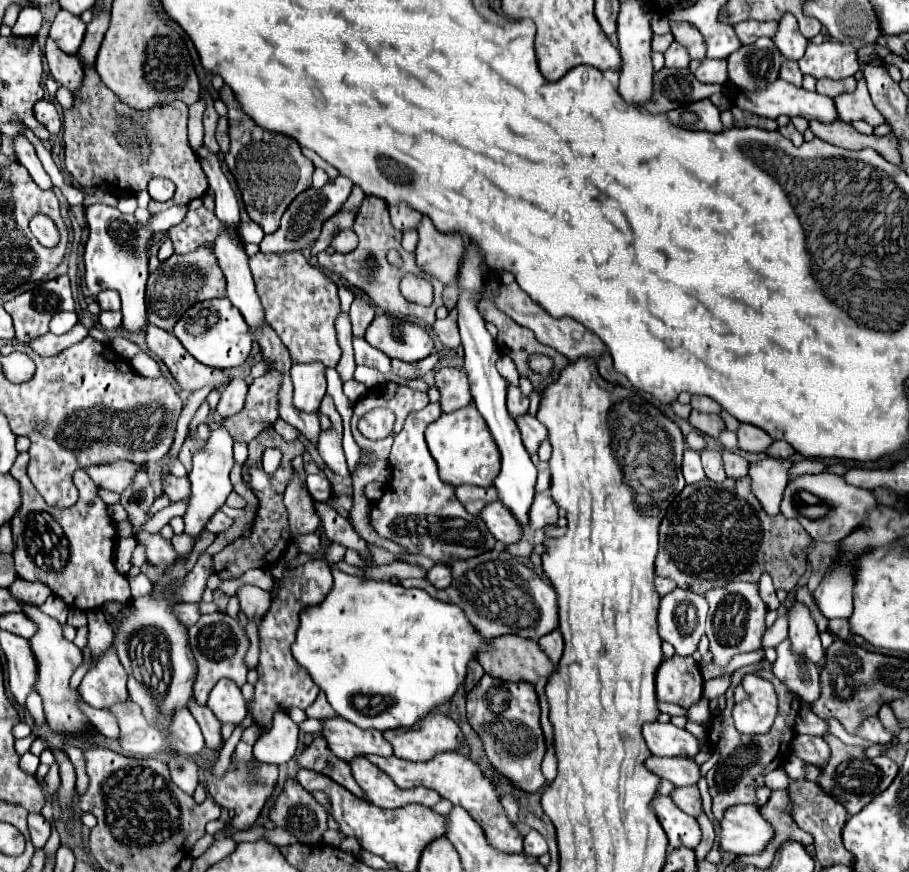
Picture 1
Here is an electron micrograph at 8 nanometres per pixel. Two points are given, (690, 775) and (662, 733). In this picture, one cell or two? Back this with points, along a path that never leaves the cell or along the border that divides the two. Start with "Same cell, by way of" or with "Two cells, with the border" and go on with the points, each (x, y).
Two cells, with the border (653, 755), (659, 757), (694, 759)

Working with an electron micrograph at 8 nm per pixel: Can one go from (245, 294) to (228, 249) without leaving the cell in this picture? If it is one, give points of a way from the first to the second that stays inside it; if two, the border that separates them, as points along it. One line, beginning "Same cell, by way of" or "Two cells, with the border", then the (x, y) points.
Same cell, by way of (241, 272)

